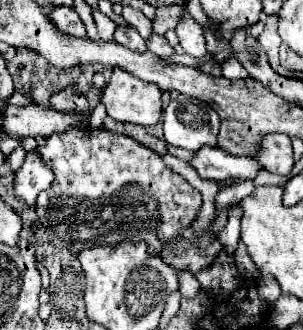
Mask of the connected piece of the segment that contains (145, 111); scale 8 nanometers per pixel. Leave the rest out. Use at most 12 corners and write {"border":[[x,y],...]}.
{"border":[[116,69],[100,95],[120,123],[154,127],[162,91]]}

